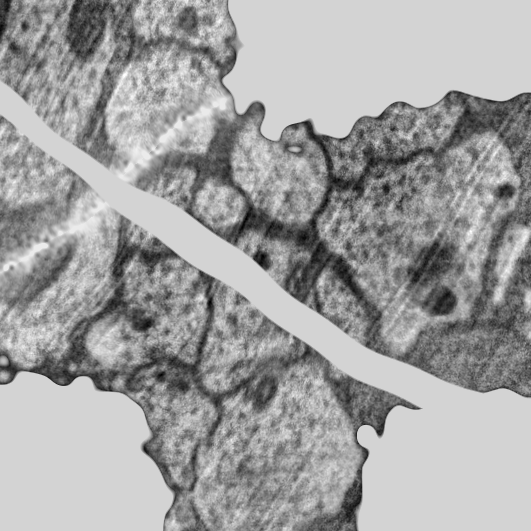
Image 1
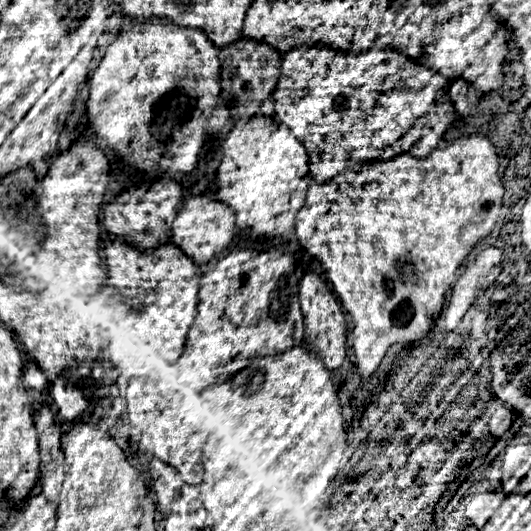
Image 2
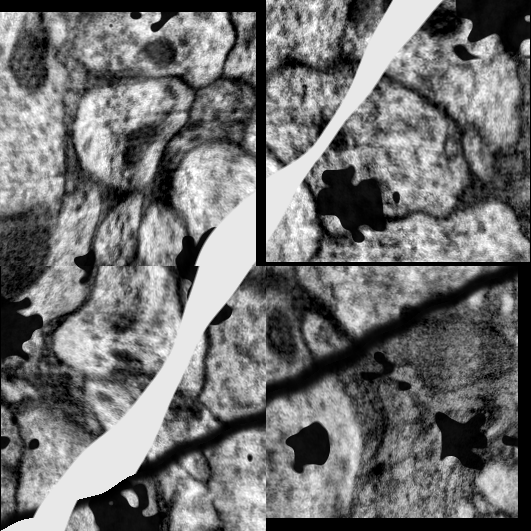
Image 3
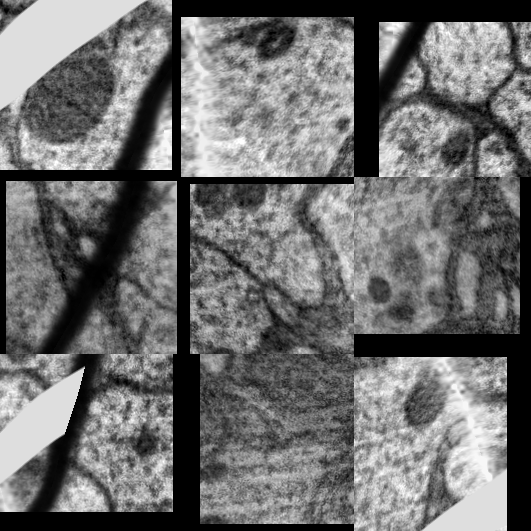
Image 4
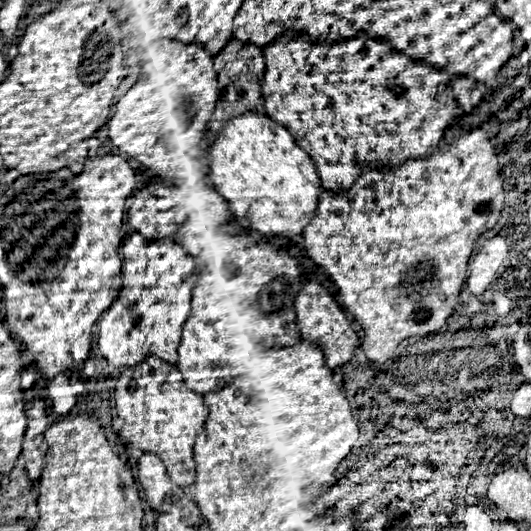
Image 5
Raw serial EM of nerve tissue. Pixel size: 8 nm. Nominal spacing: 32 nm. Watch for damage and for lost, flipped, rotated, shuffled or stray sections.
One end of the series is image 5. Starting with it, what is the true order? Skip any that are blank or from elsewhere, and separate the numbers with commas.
5, 1, 2, 3, 4

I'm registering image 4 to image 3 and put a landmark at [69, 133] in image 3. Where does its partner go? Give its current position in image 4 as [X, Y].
[441, 458]

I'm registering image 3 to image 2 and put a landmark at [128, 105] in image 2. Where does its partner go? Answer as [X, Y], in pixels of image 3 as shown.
[107, 143]

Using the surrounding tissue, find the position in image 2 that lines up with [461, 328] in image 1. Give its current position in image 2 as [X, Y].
[418, 344]

